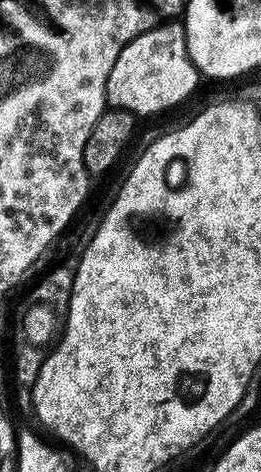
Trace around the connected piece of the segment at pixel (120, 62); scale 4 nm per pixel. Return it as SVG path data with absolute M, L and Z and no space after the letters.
M175 19L141 33L132 43L120 51L106 84L106 104L139 118L174 109L181 101L186 101L194 93L200 82L198 69L188 55L186 46L186 26Z

